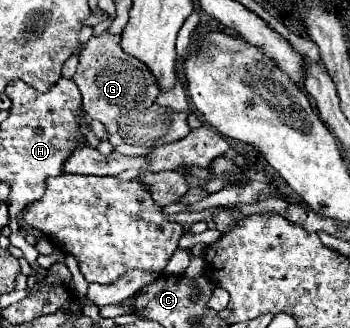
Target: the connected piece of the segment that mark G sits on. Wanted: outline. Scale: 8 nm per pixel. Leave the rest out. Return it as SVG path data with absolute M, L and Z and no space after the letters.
M102 33L100 37L92 37L82 55L78 69L74 73L74 83L78 85L82 93L82 107L84 111L92 117L98 119L108 133L118 131L118 117L128 113L128 111L138 111L150 107L160 89L156 87L156 79L152 79L152 73L138 61L132 59L130 55L124 55L120 51L120 37Z

